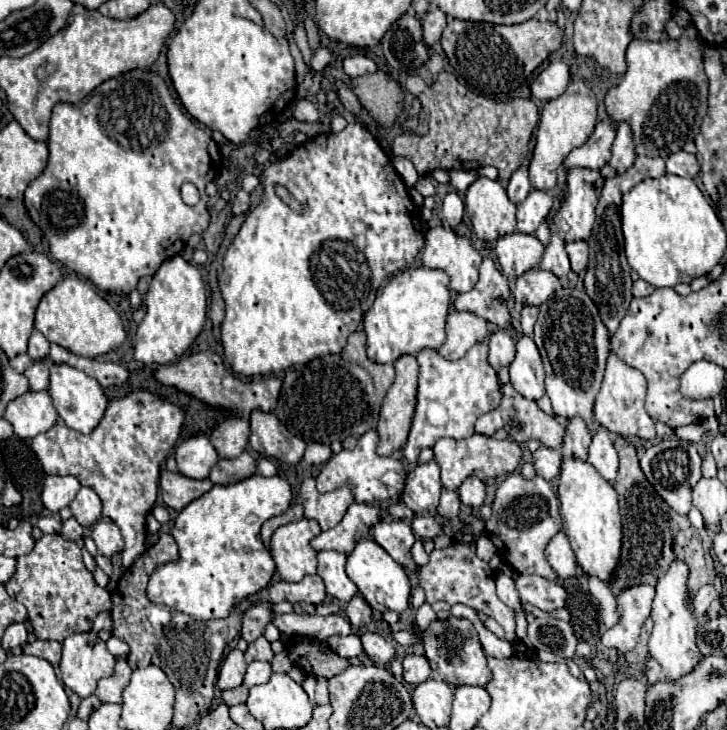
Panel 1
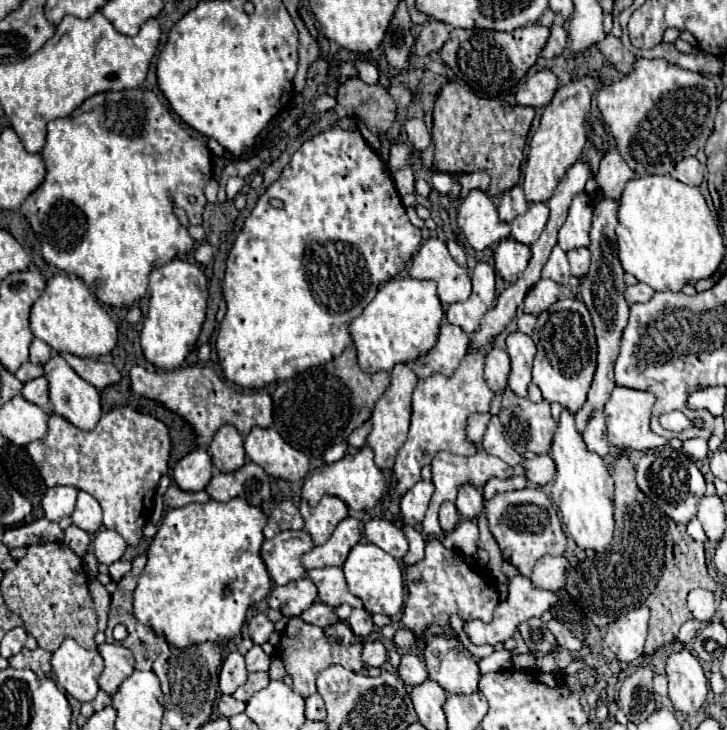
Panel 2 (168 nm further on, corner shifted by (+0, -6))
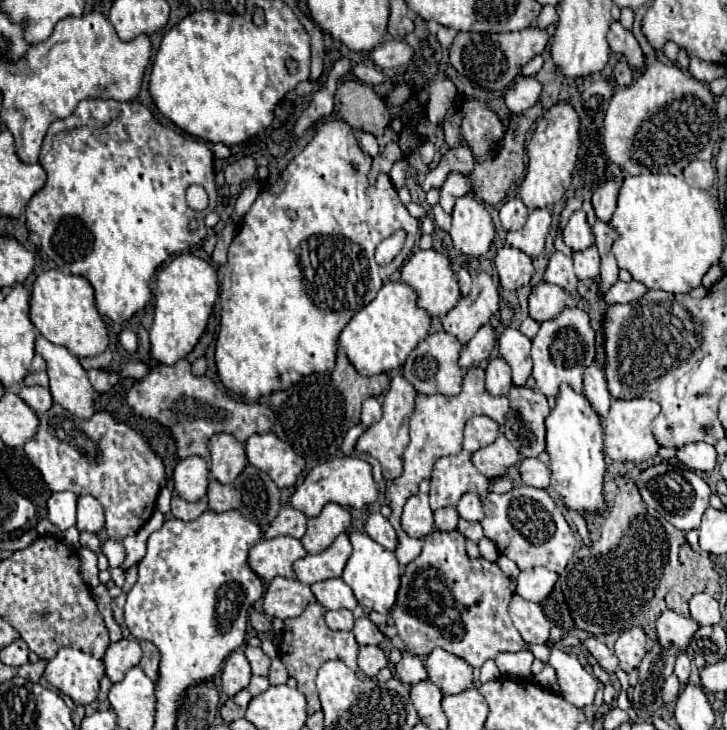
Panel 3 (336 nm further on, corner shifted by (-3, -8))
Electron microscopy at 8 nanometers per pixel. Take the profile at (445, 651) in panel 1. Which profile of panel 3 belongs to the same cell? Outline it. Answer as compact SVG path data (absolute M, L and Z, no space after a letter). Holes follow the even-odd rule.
M436 648L426 658L428 678L442 690L442 694L460 694L474 686L472 666L442 648Z

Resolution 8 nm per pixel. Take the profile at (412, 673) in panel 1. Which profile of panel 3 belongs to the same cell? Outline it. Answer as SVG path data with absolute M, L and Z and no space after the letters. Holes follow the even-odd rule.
M410 652L402 654L400 662L394 666L394 674L396 674L396 678L400 682L404 682L408 686L414 686L414 684L418 684L418 682L422 682L422 680L428 678L422 660L418 656L410 654Z

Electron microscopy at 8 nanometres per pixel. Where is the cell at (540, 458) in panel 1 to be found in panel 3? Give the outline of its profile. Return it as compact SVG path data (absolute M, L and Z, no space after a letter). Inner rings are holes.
M524 458L520 464L520 478L526 486L548 488L550 486L550 468L538 458Z

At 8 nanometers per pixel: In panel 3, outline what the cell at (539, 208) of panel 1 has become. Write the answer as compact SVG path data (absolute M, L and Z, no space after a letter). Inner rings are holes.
M546 208L534 210L534 212L530 212L528 222L520 230L508 232L506 242L512 248L522 250L530 258L536 258L544 250L544 242L546 242L546 236L550 232L550 222L552 222L550 210L546 210Z

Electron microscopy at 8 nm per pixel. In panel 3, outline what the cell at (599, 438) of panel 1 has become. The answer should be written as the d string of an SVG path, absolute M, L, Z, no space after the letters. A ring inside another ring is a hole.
M594 360L584 370L584 394L592 402L594 410L600 414L600 420L604 420L604 416L608 414L608 406L610 406L610 394L606 388L604 370L600 368L598 360Z

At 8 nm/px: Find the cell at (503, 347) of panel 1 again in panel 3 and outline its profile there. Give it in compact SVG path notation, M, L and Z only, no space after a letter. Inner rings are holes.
M492 358L486 366L486 390L492 396L506 396L512 386L512 374L504 358Z

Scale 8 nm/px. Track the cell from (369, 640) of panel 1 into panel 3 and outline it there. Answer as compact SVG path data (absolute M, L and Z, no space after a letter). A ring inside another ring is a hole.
M360 646L358 666L366 676L374 678L386 664L388 664L388 660L378 646Z

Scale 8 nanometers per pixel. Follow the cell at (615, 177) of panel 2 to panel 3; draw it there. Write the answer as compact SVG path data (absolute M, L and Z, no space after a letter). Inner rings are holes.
M608 180L600 190L592 194L592 208L598 220L610 222L616 210L616 194L620 190L620 180Z

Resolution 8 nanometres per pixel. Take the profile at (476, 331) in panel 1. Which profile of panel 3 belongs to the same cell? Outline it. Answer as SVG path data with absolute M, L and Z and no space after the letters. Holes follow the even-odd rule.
M434 332L430 336L426 336L406 358L404 366L402 366L402 374L404 378L414 386L414 390L418 394L444 394L444 396L456 396L460 394L460 386L462 386L462 370L458 366L458 356L460 356L460 342L456 342L456 338L452 338L446 332Z

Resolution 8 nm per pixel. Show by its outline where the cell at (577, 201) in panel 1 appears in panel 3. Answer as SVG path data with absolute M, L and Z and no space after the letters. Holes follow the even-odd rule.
M576 210L576 212L570 216L566 228L562 230L562 238L564 238L564 242L566 242L574 252L586 250L588 246L594 244L592 228L588 226L586 214L584 214L582 210Z

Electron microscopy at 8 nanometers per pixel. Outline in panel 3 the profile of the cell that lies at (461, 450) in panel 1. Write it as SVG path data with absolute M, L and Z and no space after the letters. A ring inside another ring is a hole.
M462 450L456 456L440 458L434 464L430 478L430 508L438 510L448 504L458 504L464 492L486 496L490 480L482 476L470 462L470 452Z

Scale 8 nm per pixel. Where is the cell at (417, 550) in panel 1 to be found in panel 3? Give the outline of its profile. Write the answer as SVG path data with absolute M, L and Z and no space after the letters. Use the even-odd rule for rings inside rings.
M476 366L466 372L464 382L462 382L462 392L458 396L444 398L444 396L436 394L436 396L418 396L416 398L416 408L410 418L410 442L404 450L404 472L396 480L392 480L388 486L388 500L390 500L390 508L392 508L390 524L394 526L394 530L398 534L398 546L396 546L394 554L402 566L410 564L422 550L422 540L408 538L408 534L400 526L400 514L402 514L406 500L410 496L418 494L418 484L422 480L430 478L432 466L438 458L452 456L462 450L462 426L466 424L468 418L490 416L494 422L504 424L506 412L508 412L508 398L490 396L484 388L484 370L476 368Z

